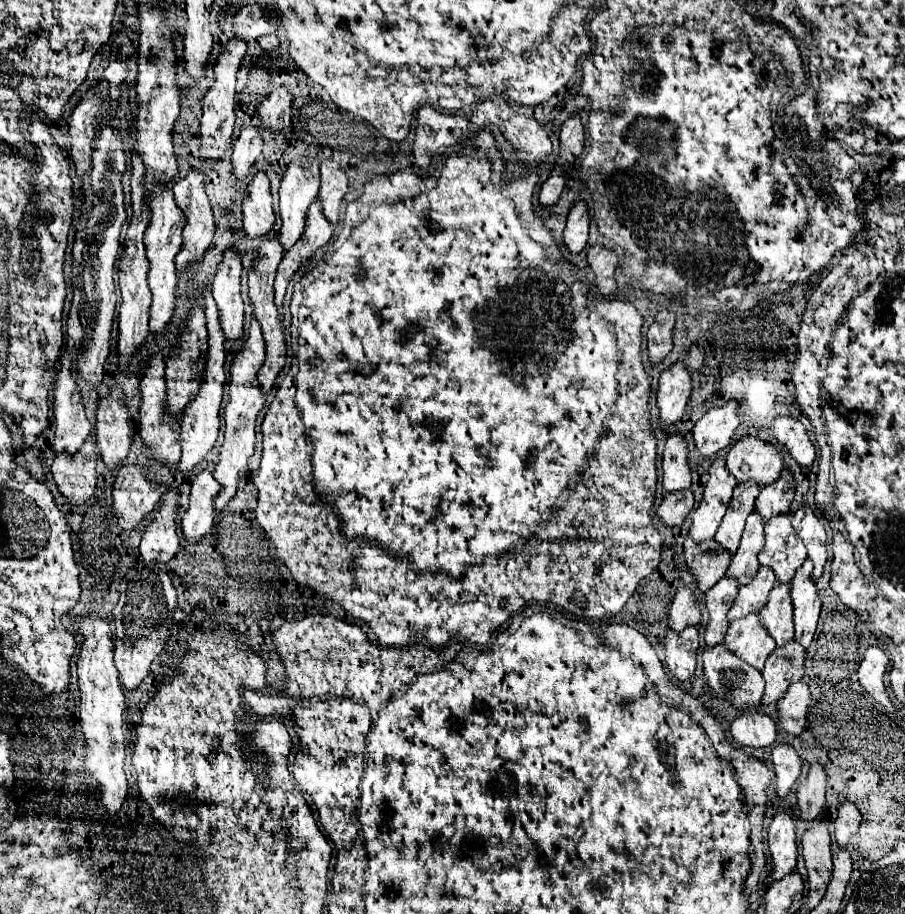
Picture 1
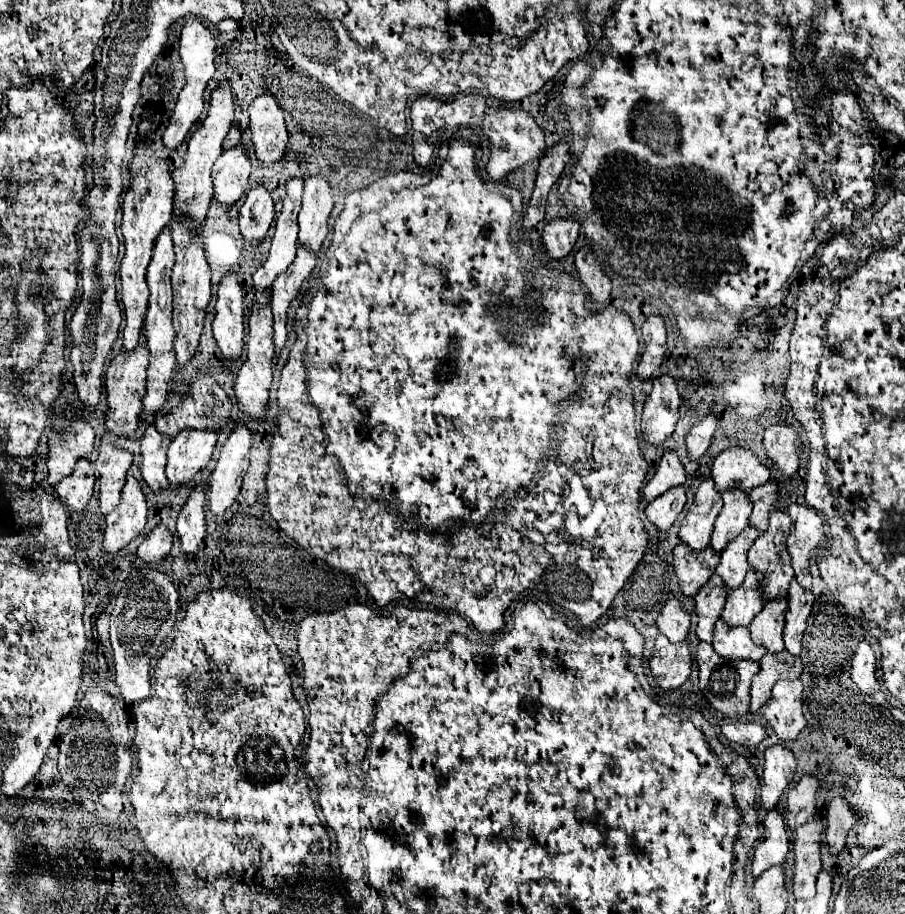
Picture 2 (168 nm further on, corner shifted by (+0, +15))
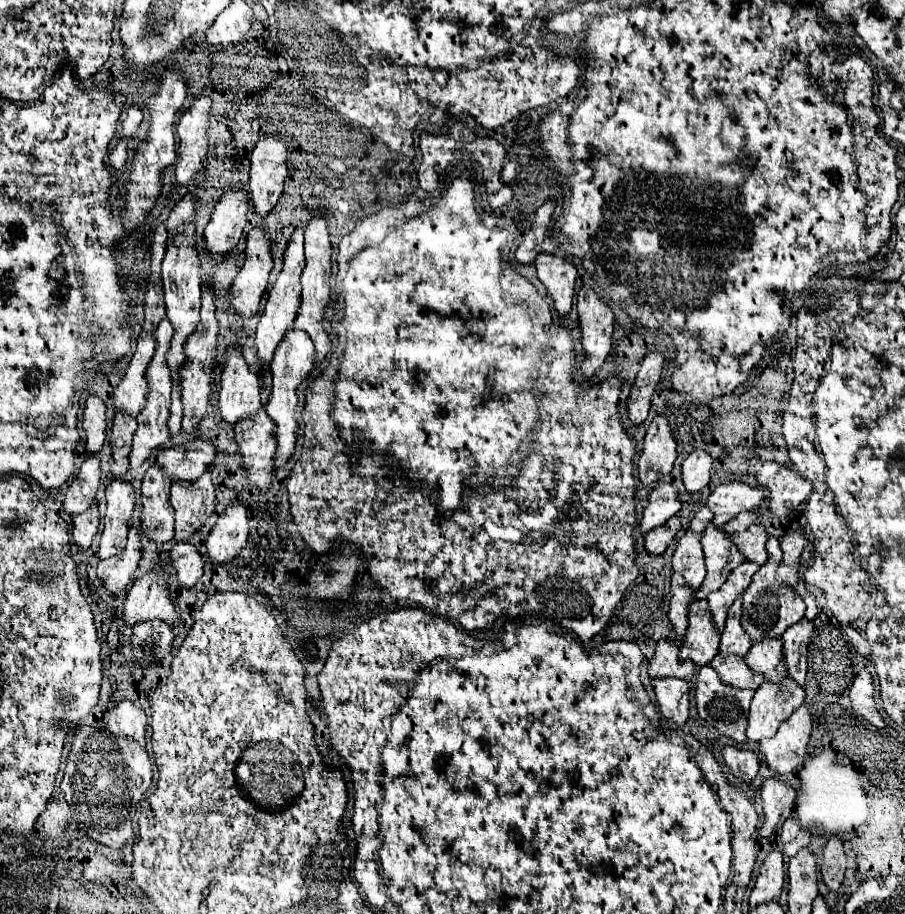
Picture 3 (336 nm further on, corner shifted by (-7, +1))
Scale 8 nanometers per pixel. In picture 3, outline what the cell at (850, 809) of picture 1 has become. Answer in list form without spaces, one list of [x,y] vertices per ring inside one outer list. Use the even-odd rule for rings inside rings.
[[[831,836],[825,850],[823,850],[823,866],[821,866],[821,874],[823,874],[823,882],[827,884],[829,890],[837,890],[843,882],[843,874],[847,868],[847,858],[845,858],[845,848],[843,842],[837,836]]]

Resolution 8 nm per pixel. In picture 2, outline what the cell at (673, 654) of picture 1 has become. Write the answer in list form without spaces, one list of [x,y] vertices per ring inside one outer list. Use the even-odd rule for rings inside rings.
[[[658,636],[648,666],[658,688],[664,692],[680,688],[690,676],[688,644],[670,644],[666,636]]]

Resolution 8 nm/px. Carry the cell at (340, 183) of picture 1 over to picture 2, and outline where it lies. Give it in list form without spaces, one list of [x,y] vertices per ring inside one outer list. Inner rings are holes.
[[[310,176],[304,180],[302,208],[298,214],[300,244],[314,254],[318,254],[322,242],[326,240],[328,228],[326,220],[332,210],[332,188],[324,176]]]

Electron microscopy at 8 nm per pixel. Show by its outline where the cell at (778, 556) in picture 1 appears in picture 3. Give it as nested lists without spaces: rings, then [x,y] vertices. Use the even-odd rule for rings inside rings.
[[[771,536],[767,540],[767,554],[769,560],[757,570],[757,574],[753,574],[751,586],[743,594],[743,628],[751,636],[751,640],[781,636],[791,624],[799,622],[805,616],[805,602],[801,600],[801,596],[777,580],[777,566],[781,564],[779,538]]]

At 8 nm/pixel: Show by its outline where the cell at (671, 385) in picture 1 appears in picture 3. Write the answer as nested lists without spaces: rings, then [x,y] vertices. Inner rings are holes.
[[[657,414],[647,426],[643,452],[639,456],[639,478],[643,484],[653,484],[673,470],[677,458],[677,438],[665,418]]]

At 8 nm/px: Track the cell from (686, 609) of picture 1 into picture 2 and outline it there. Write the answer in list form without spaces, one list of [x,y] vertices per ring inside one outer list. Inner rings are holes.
[[[670,596],[662,612],[658,614],[656,624],[660,634],[664,634],[670,642],[684,642],[690,628],[690,614],[686,614],[682,604],[674,596]]]

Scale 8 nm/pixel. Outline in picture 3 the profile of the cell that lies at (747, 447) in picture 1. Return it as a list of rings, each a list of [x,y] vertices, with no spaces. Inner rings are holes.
[[[731,480],[727,484],[719,484],[711,492],[707,506],[715,514],[713,524],[723,526],[731,518],[735,518],[739,512],[755,510],[763,502],[765,502],[765,490],[753,488],[753,486],[739,482],[739,480]]]

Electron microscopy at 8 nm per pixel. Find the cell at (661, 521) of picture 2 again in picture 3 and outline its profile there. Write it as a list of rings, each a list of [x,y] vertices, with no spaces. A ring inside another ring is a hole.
[[[679,516],[669,518],[663,526],[653,528],[649,534],[645,534],[645,548],[651,554],[663,554],[669,544],[675,540],[675,534],[681,530],[681,520]]]

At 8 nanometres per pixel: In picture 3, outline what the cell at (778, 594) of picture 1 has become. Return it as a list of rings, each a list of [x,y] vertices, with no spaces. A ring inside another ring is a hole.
[[[765,638],[765,642],[753,642],[751,650],[745,654],[745,662],[751,670],[763,672],[767,680],[781,682],[785,674],[785,656],[781,654],[781,638]]]

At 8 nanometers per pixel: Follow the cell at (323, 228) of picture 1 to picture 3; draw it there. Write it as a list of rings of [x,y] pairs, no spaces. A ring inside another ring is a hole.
[[[291,326],[285,332],[285,338],[281,346],[277,346],[273,360],[271,360],[271,376],[273,376],[273,388],[271,388],[271,398],[267,402],[267,414],[277,422],[277,454],[275,454],[275,466],[283,466],[295,448],[295,430],[297,430],[297,418],[295,418],[295,406],[297,406],[297,386],[299,382],[311,372],[315,360],[315,350],[313,350],[313,340],[305,336],[303,330],[297,330],[297,326]]]

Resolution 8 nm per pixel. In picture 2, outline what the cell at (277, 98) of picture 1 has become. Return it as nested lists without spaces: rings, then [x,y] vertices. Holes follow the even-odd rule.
[[[264,94],[252,100],[248,112],[250,112],[248,128],[252,132],[256,158],[262,162],[262,166],[272,166],[284,156],[288,142],[282,110],[278,108],[276,98],[272,94]]]

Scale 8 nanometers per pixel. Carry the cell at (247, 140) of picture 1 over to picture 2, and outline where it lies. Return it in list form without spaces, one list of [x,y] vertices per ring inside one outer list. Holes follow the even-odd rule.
[[[236,146],[222,152],[222,156],[212,168],[214,200],[220,206],[230,208],[248,194],[250,168],[250,158],[246,156],[244,146]]]

